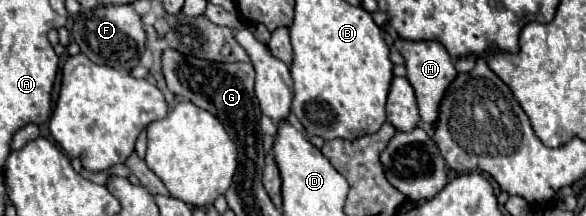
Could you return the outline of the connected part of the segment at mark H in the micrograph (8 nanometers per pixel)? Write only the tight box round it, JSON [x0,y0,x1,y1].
[395,39,457,129]

